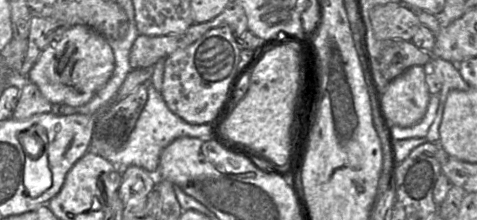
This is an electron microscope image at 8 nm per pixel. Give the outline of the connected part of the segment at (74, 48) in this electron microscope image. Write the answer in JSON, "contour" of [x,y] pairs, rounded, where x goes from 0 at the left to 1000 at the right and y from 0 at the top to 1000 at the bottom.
{"contour":[[[157,114],[90,227],[55,364],[75,382],[107,473],[161,486],[195,445],[233,355],[239,309],[241,259],[224,177],[187,123]]]}

